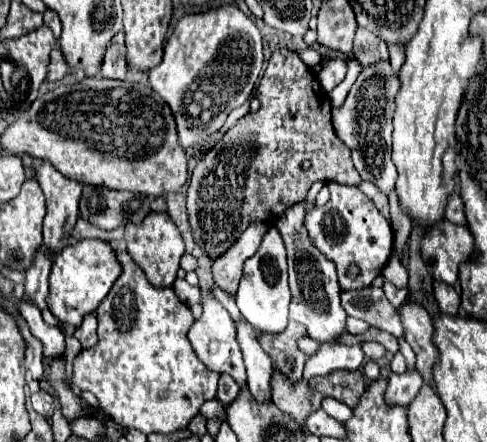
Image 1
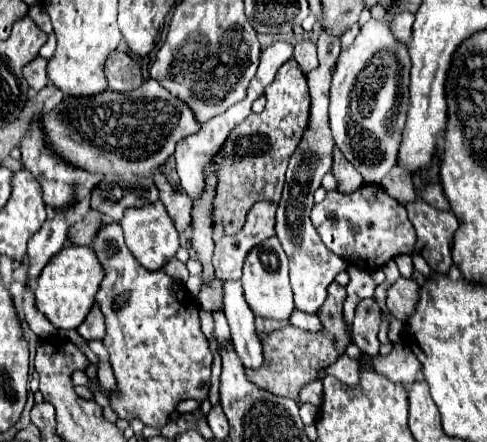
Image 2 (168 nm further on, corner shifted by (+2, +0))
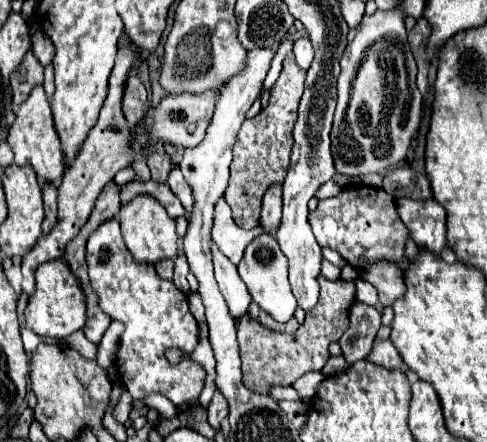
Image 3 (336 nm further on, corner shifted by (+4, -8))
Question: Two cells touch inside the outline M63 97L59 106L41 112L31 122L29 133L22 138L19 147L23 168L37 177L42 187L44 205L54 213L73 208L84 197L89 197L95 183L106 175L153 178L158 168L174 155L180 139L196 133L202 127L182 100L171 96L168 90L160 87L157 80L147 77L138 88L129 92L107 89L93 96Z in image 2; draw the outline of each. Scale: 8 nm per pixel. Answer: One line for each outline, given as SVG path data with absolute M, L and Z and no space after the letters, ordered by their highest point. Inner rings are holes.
M144 78L143 83L129 92L103 90L93 96L63 96L62 103L38 116L44 142L53 154L70 166L87 171L93 175L124 175L153 178L158 168L174 155L176 144L181 138L199 131L202 127L182 100L170 95L160 87L157 80Z
M38 118L31 122L29 133L22 138L19 149L23 168L29 170L32 176L37 177L38 183L42 187L44 205L50 212L58 213L73 208L84 197L89 197L95 183L102 179L101 175L93 175L60 161L60 158L55 156L45 144Z

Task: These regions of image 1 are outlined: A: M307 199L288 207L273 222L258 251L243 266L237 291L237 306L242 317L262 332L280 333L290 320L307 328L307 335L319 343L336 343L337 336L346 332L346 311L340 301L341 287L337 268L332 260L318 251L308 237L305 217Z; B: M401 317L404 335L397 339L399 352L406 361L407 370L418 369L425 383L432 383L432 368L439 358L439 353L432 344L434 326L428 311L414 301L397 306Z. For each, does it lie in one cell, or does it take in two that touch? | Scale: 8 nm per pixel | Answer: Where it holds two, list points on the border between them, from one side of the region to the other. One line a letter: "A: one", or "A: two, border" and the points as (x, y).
A: two, border (273, 225), (286, 251), (286, 268), (290, 291), (288, 317), (290, 319)
B: two, border (403, 336), (403, 339), (414, 352), (414, 365), (416, 368)

